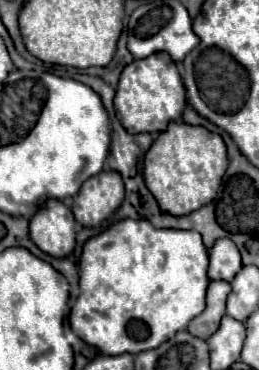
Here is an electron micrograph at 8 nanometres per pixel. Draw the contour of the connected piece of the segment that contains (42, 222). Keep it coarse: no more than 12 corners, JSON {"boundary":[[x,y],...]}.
{"boundary":[[47,202],[29,220],[31,240],[53,258],[75,250],[75,218]]}

